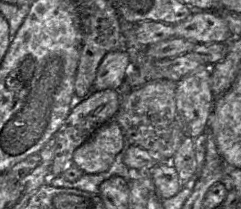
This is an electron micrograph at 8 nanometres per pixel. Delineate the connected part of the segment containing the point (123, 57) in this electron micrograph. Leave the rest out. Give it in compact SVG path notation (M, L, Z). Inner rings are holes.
M127 50L107 53L98 68L93 91L106 89L126 91L125 79L131 67L131 56Z

